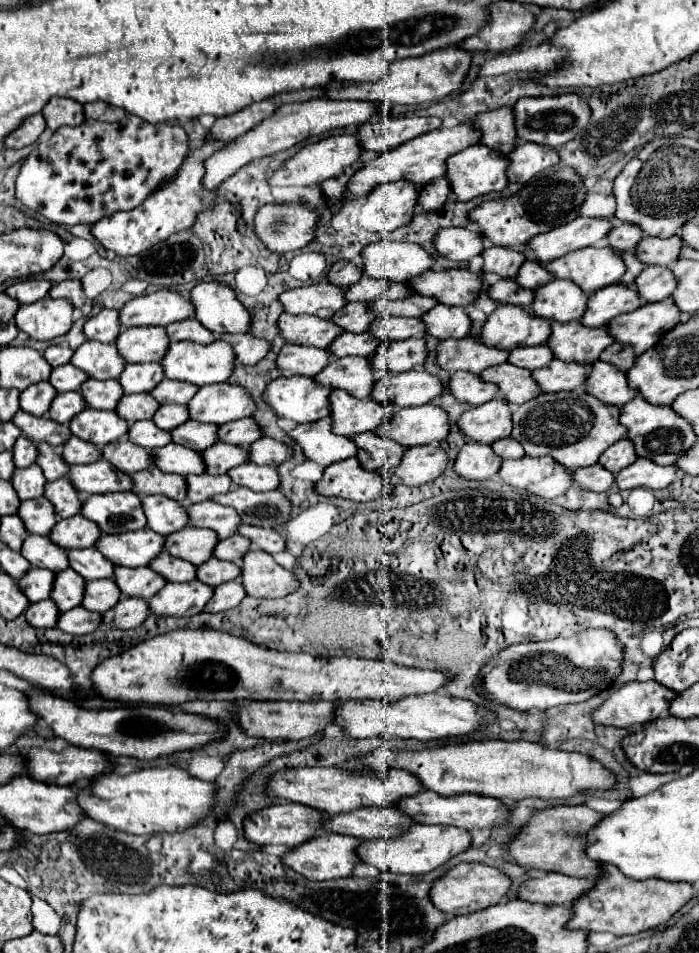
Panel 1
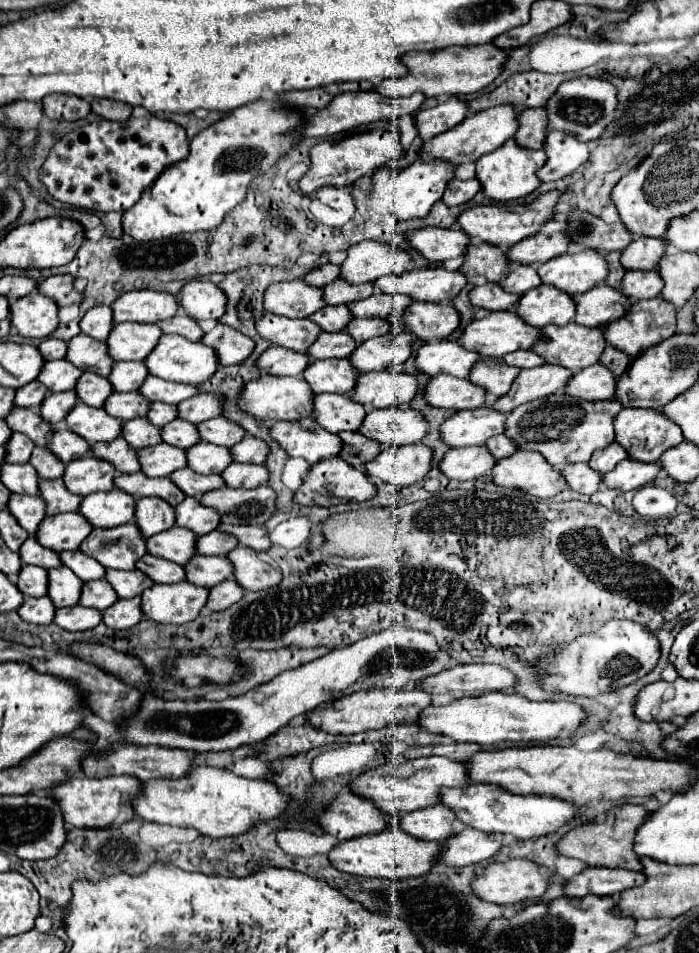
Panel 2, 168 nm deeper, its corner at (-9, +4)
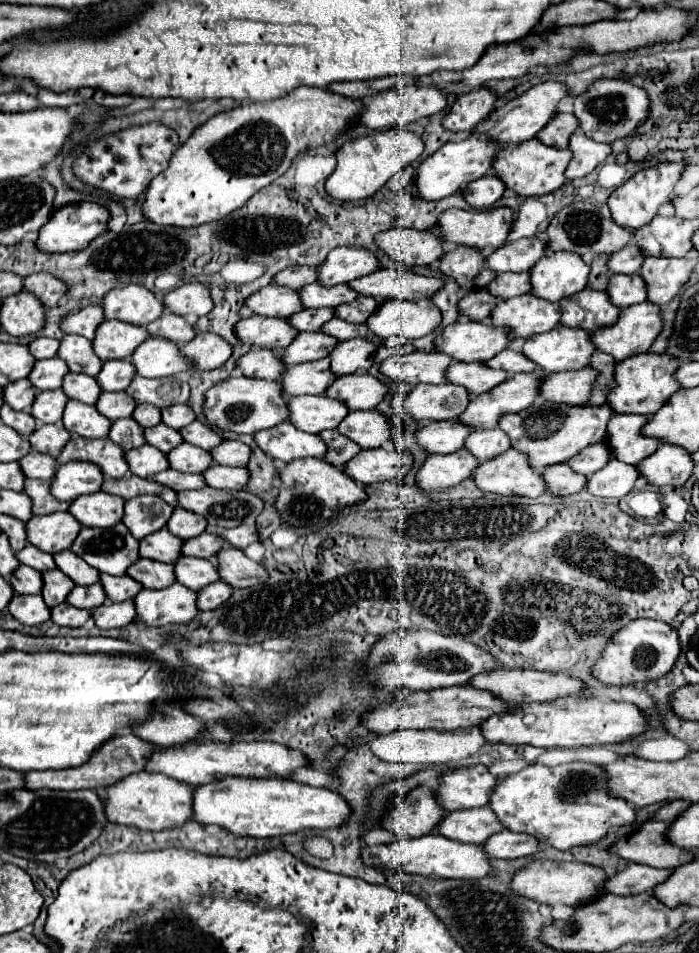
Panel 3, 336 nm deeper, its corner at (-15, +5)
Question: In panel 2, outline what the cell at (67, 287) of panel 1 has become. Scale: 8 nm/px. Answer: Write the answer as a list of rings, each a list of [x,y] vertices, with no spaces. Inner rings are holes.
[[[53,275],[49,279],[43,279],[37,283],[37,291],[41,295],[55,299],[57,305],[81,303],[81,299],[83,299],[83,293],[73,289],[73,277],[71,275]]]

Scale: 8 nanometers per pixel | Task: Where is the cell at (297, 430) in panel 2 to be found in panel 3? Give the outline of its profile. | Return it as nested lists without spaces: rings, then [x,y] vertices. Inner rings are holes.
[[[283,422],[279,426],[273,426],[271,430],[261,430],[255,434],[257,444],[273,458],[291,462],[299,458],[325,458],[327,444],[315,436],[307,434],[299,428],[295,428],[291,422]]]

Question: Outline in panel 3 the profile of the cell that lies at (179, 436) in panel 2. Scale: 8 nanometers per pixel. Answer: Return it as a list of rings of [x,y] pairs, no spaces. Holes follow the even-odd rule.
[[[163,424],[147,428],[145,430],[145,438],[147,438],[147,444],[159,448],[165,454],[171,452],[175,446],[179,446],[183,442],[183,436],[181,436],[179,430],[173,430],[173,428],[163,426]]]

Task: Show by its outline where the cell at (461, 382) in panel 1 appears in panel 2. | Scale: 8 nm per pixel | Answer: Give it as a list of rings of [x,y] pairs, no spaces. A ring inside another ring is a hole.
[[[437,375],[425,387],[425,401],[439,409],[477,409],[485,405],[485,389],[473,387],[469,379]]]

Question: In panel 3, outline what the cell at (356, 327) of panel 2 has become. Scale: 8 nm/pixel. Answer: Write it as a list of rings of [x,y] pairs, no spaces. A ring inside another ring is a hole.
[[[335,318],[327,322],[327,326],[323,326],[323,332],[335,336],[337,340],[351,340],[351,338],[365,338],[369,328],[365,324],[351,324],[341,318]]]

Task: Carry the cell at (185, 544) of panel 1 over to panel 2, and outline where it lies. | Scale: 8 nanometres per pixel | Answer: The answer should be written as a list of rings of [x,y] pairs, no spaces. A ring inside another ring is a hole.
[[[171,527],[147,539],[149,555],[185,565],[195,555],[195,535],[181,527]]]

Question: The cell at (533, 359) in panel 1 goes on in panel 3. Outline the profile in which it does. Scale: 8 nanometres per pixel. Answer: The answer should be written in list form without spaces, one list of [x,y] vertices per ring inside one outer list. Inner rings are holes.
[[[511,348],[499,352],[495,358],[491,358],[491,360],[485,362],[485,364],[491,366],[491,368],[507,370],[509,374],[517,374],[517,372],[533,372],[533,370],[537,370],[535,362],[531,362],[529,358],[525,358],[525,354],[515,352],[515,350],[511,350]]]

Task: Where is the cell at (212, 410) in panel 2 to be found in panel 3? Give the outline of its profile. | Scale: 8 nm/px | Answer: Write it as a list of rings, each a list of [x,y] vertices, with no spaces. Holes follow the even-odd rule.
[[[189,404],[169,406],[161,414],[163,414],[163,424],[167,424],[167,426],[171,426],[175,430],[181,430],[183,426],[187,426],[187,424],[191,424],[195,420],[195,412],[191,410]]]

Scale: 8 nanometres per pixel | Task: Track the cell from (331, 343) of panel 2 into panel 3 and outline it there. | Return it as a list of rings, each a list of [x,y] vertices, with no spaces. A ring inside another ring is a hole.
[[[323,332],[299,334],[299,338],[295,338],[295,342],[291,342],[291,346],[285,350],[283,362],[287,366],[295,366],[301,362],[327,358],[331,354],[331,350],[335,350],[337,344],[339,344],[337,338],[323,334]]]

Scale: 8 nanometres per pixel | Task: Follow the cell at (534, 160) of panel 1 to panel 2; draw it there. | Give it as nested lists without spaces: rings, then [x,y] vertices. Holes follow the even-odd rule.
[[[549,131],[545,147],[547,163],[537,171],[543,181],[559,181],[589,159],[587,143],[563,131]]]

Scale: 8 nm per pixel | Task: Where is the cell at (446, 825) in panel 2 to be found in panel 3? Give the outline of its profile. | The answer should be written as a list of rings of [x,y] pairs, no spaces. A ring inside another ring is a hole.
[[[483,806],[483,808],[449,812],[447,818],[443,818],[435,826],[435,830],[437,830],[437,834],[441,834],[449,840],[483,844],[491,834],[501,832],[505,828],[497,822],[493,810],[489,806]]]

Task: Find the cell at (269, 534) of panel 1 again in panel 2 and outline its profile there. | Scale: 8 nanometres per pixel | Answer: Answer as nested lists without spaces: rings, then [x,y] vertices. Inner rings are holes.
[[[219,525],[217,529],[231,533],[233,537],[237,537],[239,545],[253,551],[267,551],[271,547],[269,533],[263,525]]]

